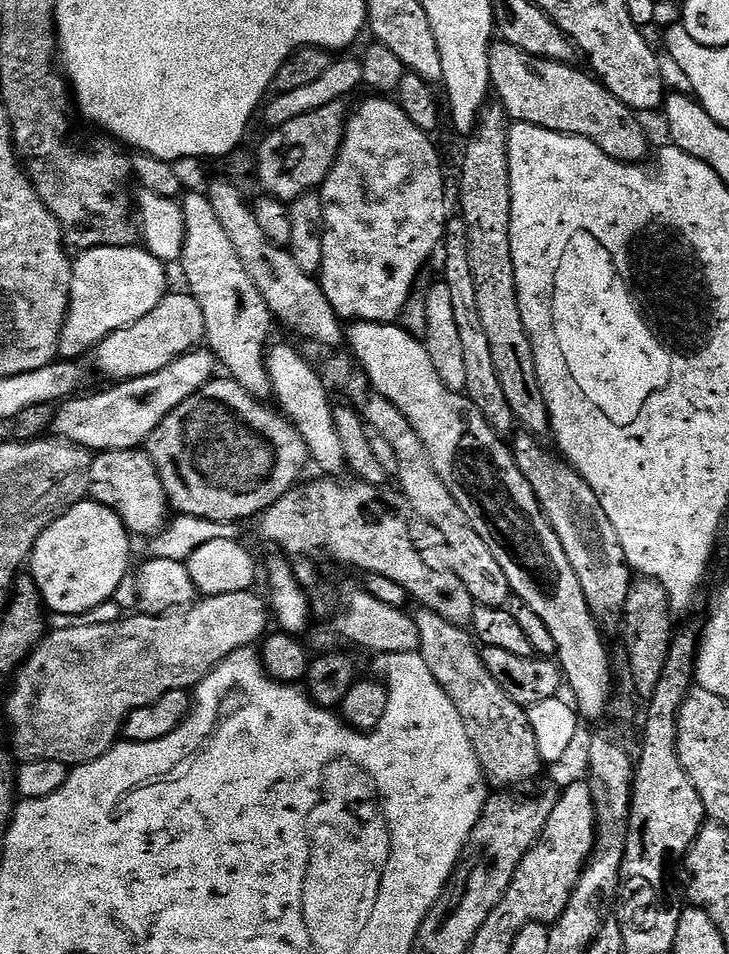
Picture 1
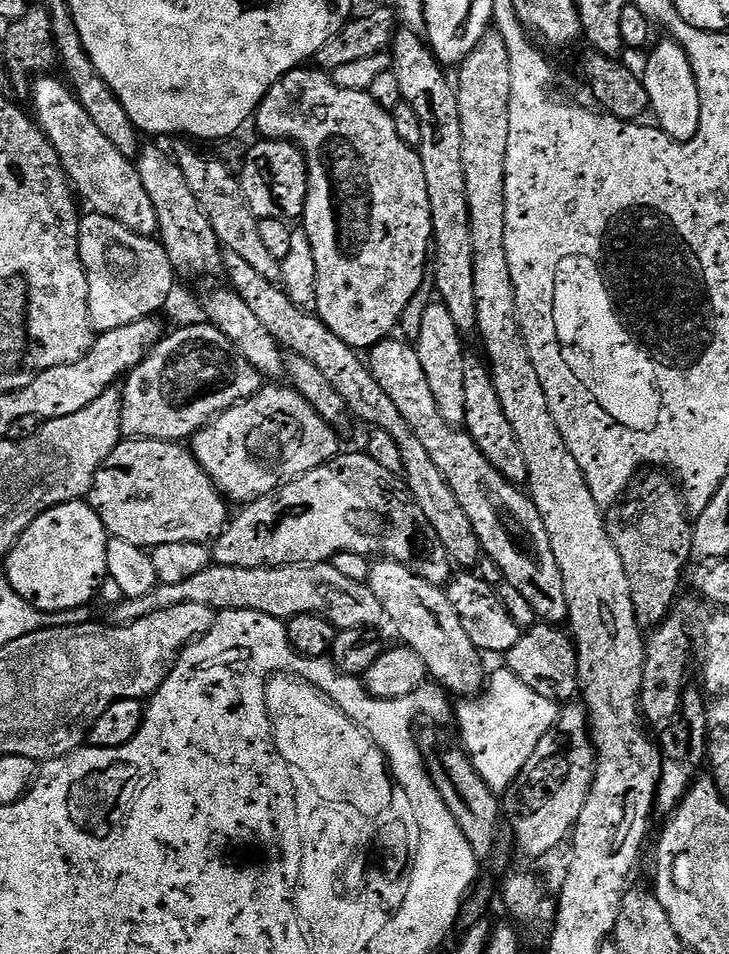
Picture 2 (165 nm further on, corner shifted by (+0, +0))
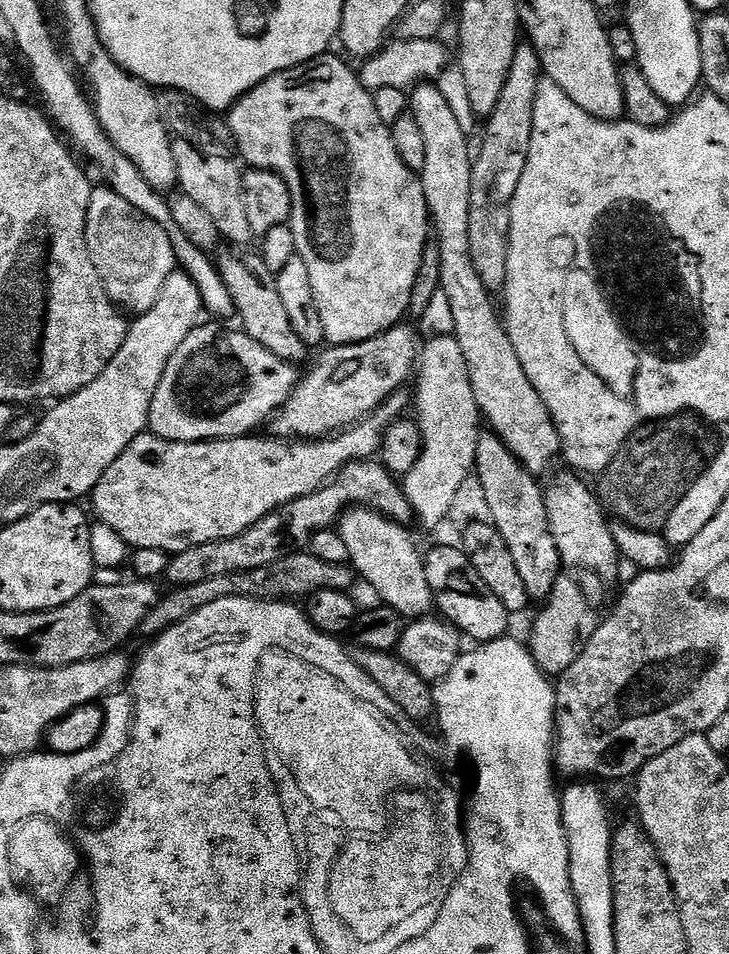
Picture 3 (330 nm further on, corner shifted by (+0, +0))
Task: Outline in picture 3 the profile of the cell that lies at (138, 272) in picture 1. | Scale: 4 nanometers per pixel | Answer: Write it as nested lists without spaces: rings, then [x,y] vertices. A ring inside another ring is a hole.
[[[107,186],[92,189],[86,214],[86,242],[108,297],[128,314],[150,310],[150,306],[158,302],[158,294],[162,294],[166,278],[170,278],[170,274],[178,268],[166,230],[162,230],[158,222],[146,218],[146,214],[134,210],[126,198]]]

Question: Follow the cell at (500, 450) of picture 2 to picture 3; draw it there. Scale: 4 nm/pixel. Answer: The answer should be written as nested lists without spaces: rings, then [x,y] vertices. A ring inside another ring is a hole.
[[[491,430],[481,431],[478,438],[474,480],[480,483],[484,504],[490,512],[489,519],[506,541],[510,554],[513,555],[514,563],[517,565],[518,574],[521,575],[522,582],[526,585],[529,599],[534,602],[547,600],[554,588],[554,582],[562,574],[562,565],[558,546],[555,545],[554,534],[551,533],[549,514],[546,512],[544,502],[545,489],[542,484],[540,488],[541,481],[532,472],[526,470],[526,466],[522,466],[522,462],[518,462],[518,458],[514,458],[514,454],[510,454],[506,442],[502,442],[502,438],[498,438],[496,433]]]

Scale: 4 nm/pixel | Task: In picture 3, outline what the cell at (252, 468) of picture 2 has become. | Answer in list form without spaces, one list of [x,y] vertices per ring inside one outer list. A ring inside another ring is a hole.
[[[404,327],[390,328],[387,332],[357,344],[334,344],[325,347],[323,349],[325,352],[317,358],[316,365],[305,376],[303,373],[296,389],[292,391],[288,401],[280,407],[280,411],[271,421],[271,435],[285,442],[322,440],[366,419],[374,409],[382,406],[382,402],[386,402],[386,398],[390,398],[390,394],[394,394],[409,383],[418,363],[417,333],[415,331],[412,333],[410,329]]]

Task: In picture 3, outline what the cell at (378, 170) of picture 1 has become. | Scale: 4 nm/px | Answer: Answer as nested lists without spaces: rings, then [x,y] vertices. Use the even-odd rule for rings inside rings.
[[[332,55],[315,56],[313,60],[299,64],[297,68],[266,78],[232,105],[226,119],[234,134],[235,151],[240,152],[239,159],[248,168],[261,168],[278,174],[290,190],[290,227],[294,234],[294,246],[296,254],[302,258],[302,262],[306,262],[306,271],[310,274],[310,287],[314,289],[314,306],[318,306],[318,318],[322,318],[325,341],[329,345],[357,344],[397,327],[403,321],[400,319],[409,315],[410,294],[414,290],[414,278],[418,278],[418,266],[422,266],[422,254],[430,235],[430,221],[426,194],[420,185],[419,175],[412,172],[410,166],[406,166],[406,162],[402,162],[398,149],[394,146],[391,127],[384,124],[382,118],[378,118],[378,110],[374,110],[372,93],[364,89],[354,68],[343,64],[338,57]]]

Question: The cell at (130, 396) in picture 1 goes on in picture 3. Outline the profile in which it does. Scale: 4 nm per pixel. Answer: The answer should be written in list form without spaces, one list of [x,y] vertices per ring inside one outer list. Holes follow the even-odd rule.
[[[201,323],[174,350],[158,390],[150,402],[150,418],[147,431],[153,436],[174,442],[198,442],[199,440],[233,440],[235,436],[246,436],[267,425],[288,401],[298,383],[297,365],[270,354],[266,346],[258,346],[242,330],[231,332],[228,328],[215,328],[215,323]]]

